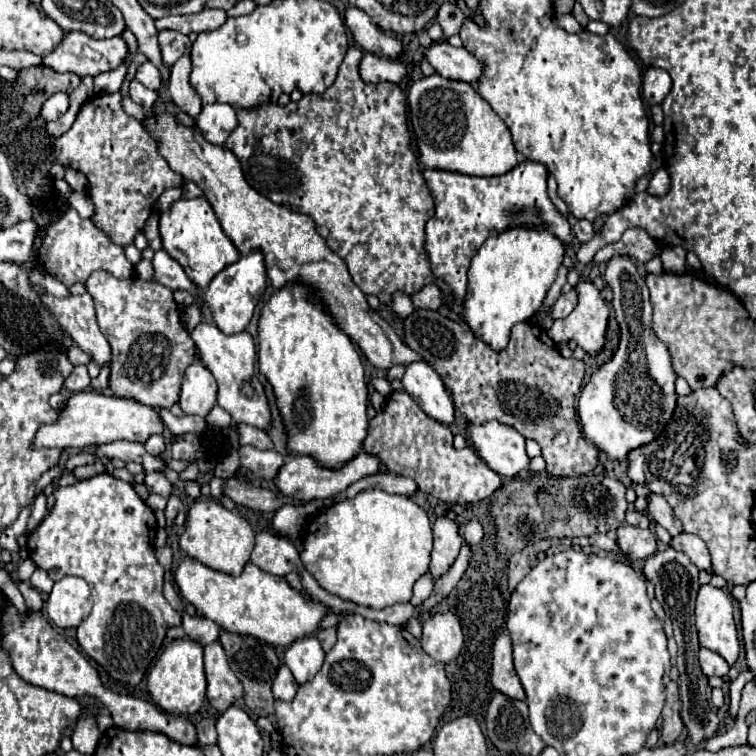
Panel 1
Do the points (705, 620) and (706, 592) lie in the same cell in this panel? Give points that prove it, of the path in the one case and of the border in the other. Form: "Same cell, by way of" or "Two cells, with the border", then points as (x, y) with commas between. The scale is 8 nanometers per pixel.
Same cell, by way of (707, 606)

